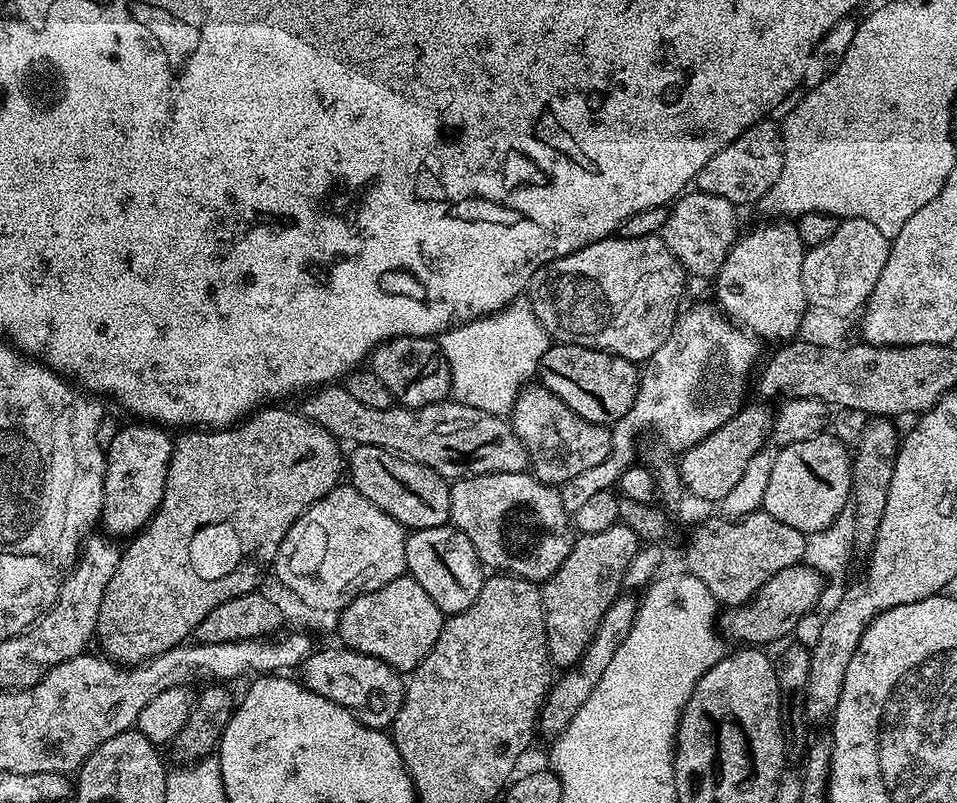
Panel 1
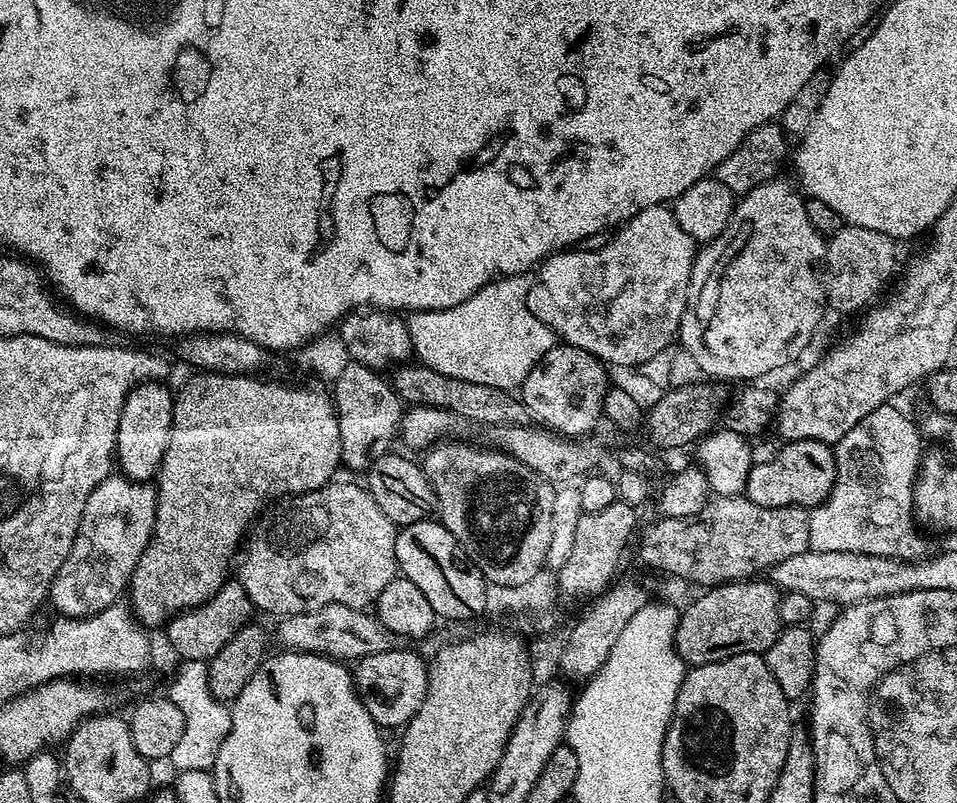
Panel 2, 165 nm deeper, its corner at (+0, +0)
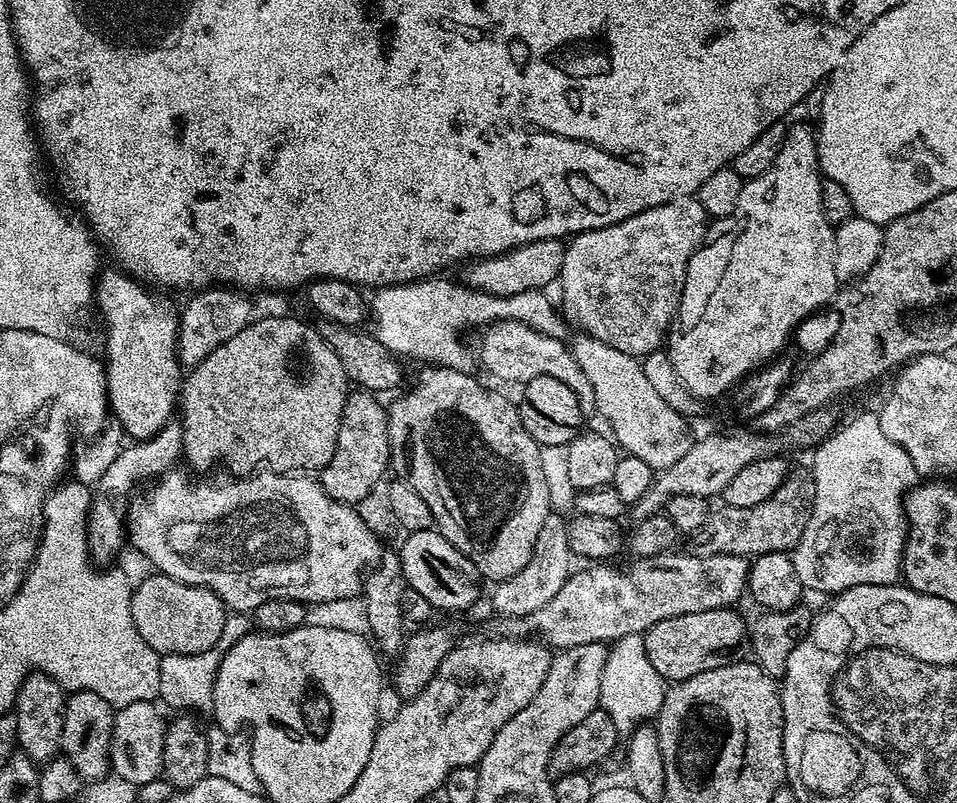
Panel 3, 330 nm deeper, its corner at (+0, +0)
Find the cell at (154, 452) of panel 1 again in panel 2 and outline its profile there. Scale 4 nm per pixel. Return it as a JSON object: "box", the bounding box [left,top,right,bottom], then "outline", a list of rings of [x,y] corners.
{"box":[114,382,174,481],"outline":[[[160,382],[139,384],[128,395],[120,411],[114,456],[118,461],[119,471],[132,480],[155,481],[162,466],[162,458],[166,454],[166,446],[170,446],[174,396],[164,387]]]}

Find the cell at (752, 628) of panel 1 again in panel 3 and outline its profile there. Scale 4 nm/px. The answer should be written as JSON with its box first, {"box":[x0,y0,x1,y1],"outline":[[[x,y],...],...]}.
{"box":[643,607,750,682],"outline":[[[731,607],[718,610],[702,610],[698,614],[682,614],[678,618],[666,618],[666,622],[658,622],[643,633],[646,656],[650,658],[650,666],[658,670],[658,674],[668,682],[679,682],[686,678],[694,678],[694,674],[702,674],[706,670],[714,670],[717,663],[723,661],[740,643],[745,643],[750,628],[738,613]]]}

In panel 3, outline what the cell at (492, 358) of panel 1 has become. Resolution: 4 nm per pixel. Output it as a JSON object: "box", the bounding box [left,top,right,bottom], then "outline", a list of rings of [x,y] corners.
{"box":[370,276,569,372],"outline":[[[432,276],[406,284],[389,284],[381,287],[376,297],[371,297],[370,324],[376,327],[374,337],[388,352],[400,358],[409,356],[412,360],[424,360],[420,362],[428,366],[468,372],[471,364],[474,364],[474,356],[468,353],[460,337],[463,328],[479,329],[501,320],[517,320],[550,338],[563,341],[569,339],[569,325],[554,300],[552,305],[547,291],[535,288],[517,296],[490,296],[469,290],[459,283],[456,285],[442,277]]]}

